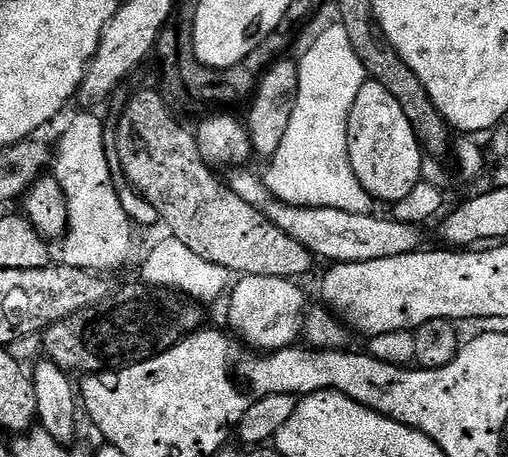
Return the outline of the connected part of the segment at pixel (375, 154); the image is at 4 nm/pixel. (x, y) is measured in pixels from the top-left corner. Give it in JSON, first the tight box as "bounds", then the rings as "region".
{"bounds":[348,78,426,205],"region":[[[374,78],[362,85],[348,118],[348,152],[358,181],[381,204],[393,205],[409,196],[425,174],[426,152],[400,96]]]}

